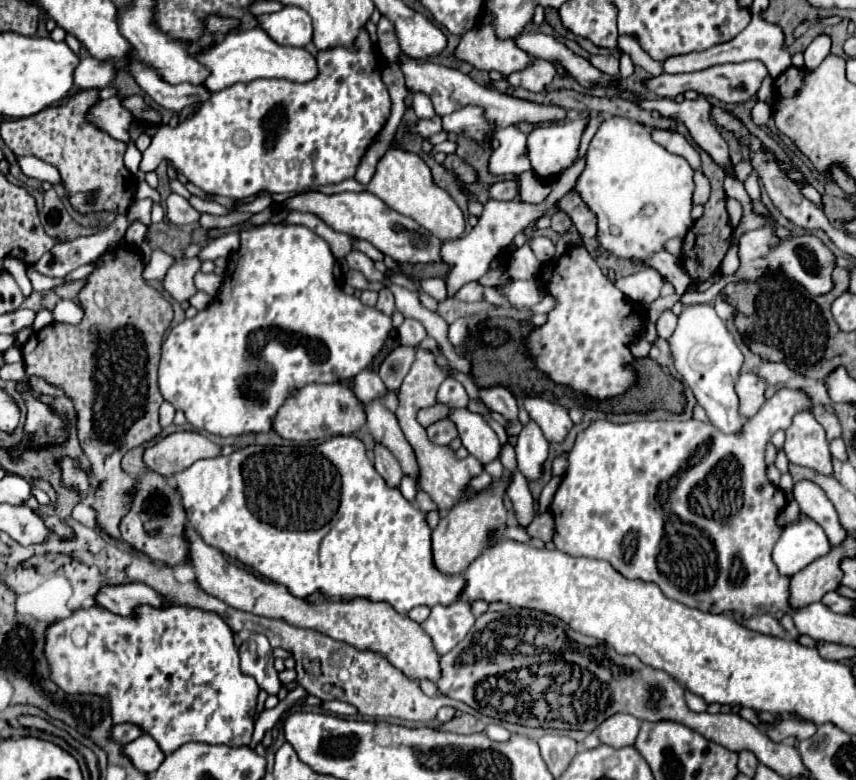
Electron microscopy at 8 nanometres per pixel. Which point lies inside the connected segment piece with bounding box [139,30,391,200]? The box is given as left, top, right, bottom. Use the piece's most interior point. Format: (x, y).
(265, 136)

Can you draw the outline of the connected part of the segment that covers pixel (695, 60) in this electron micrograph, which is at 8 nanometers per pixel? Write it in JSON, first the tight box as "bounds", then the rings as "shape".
{"bounds":[663,16,791,78],"shape":[[[753,16],[751,24],[741,34],[737,34],[731,42],[717,44],[717,46],[713,46],[709,50],[693,52],[693,54],[687,54],[687,56],[673,56],[667,62],[663,62],[663,68],[669,74],[681,74],[681,72],[705,70],[705,68],[711,68],[711,66],[717,66],[717,64],[725,64],[725,62],[745,62],[745,60],[761,60],[769,68],[769,74],[773,78],[783,74],[791,66],[791,56],[789,56],[789,52],[785,48],[783,30],[777,24],[769,24],[763,18]]]}

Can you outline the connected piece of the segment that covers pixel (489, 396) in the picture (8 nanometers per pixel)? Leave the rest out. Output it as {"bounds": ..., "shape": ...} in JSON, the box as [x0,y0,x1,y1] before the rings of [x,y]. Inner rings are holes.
{"bounds":[479,386,517,420],"shape":[[[493,386],[493,388],[481,388],[479,398],[487,404],[489,410],[499,412],[507,420],[517,420],[517,402],[513,394],[503,388],[503,386]]]}

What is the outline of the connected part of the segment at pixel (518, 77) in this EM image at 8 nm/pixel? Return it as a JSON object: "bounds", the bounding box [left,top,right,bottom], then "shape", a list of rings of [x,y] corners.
{"bounds":[507,58,557,92],"shape":[[[533,58],[527,68],[519,70],[519,72],[513,72],[507,80],[513,86],[521,86],[521,88],[527,88],[531,92],[541,92],[553,80],[555,74],[557,74],[557,70],[551,62]]]}

